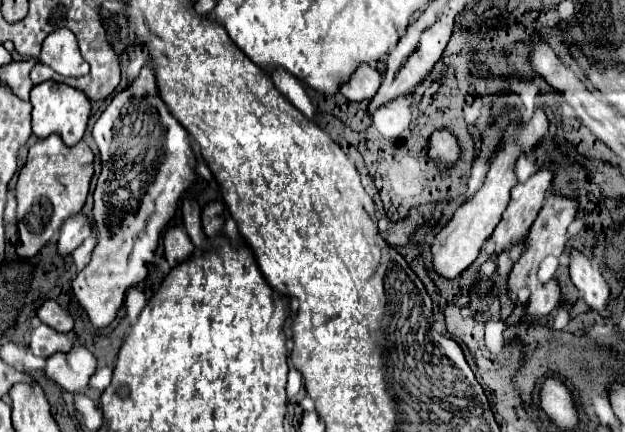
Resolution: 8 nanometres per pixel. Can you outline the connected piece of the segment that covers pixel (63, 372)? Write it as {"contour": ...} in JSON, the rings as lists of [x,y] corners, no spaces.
{"contour":[[[73,345],[67,353],[55,353],[45,359],[43,373],[47,379],[61,385],[65,391],[75,393],[87,387],[89,377],[95,373],[95,357],[83,345]]]}

